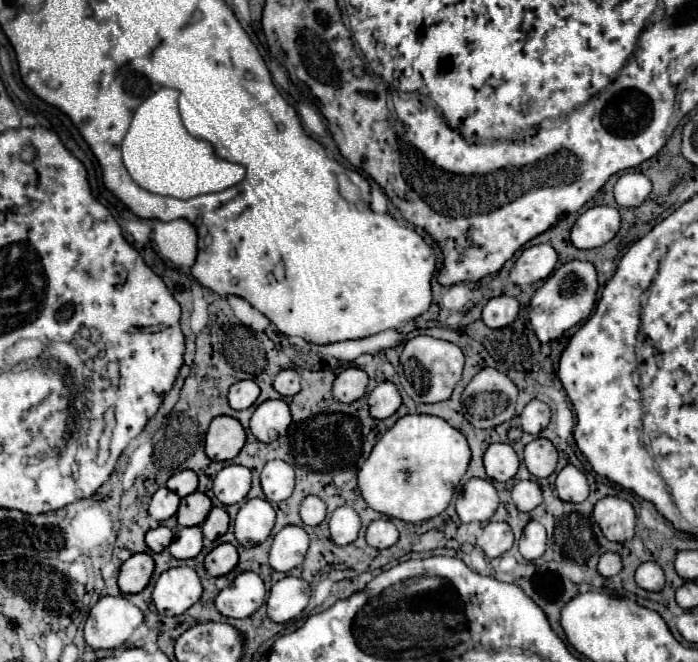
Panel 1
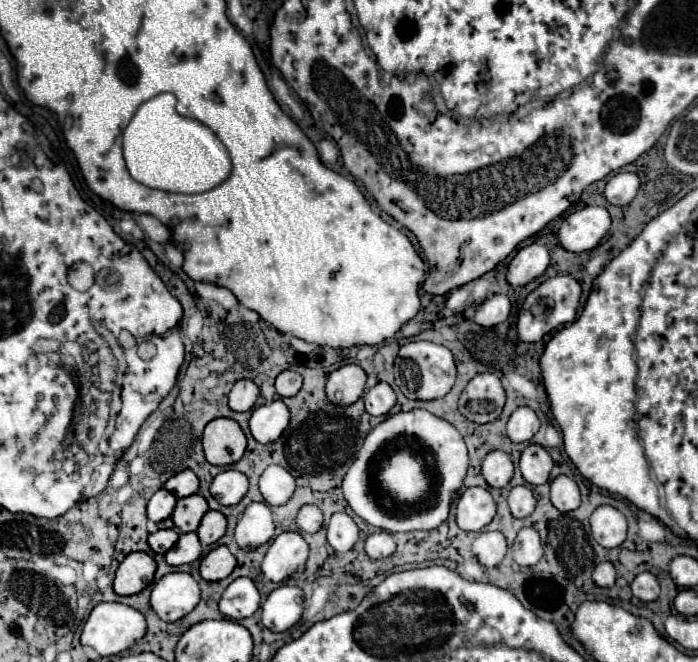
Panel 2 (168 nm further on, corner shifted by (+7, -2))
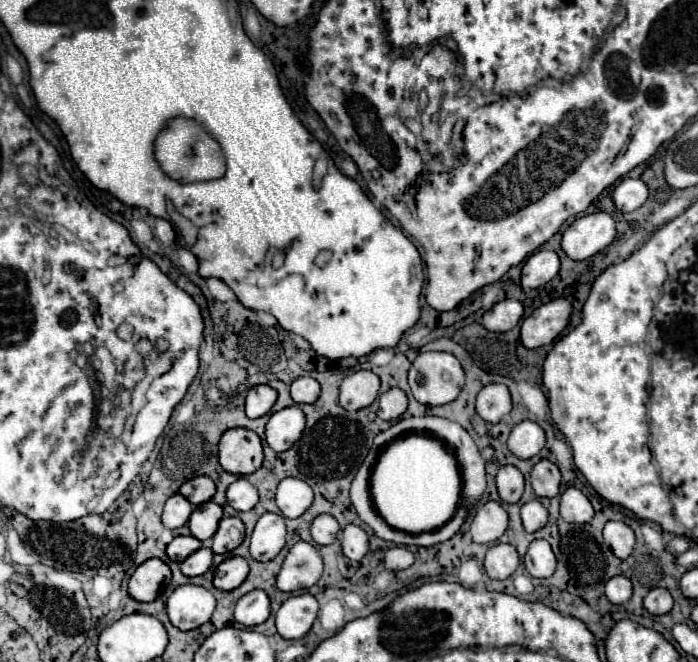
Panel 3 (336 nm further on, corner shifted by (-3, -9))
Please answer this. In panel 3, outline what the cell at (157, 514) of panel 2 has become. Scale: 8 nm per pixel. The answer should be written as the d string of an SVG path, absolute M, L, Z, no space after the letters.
M176 493L176 495L172 495L172 497L166 501L166 505L164 505L162 523L164 523L168 529L178 529L178 527L182 527L182 525L188 521L190 513L192 513L192 505L190 505L180 493Z

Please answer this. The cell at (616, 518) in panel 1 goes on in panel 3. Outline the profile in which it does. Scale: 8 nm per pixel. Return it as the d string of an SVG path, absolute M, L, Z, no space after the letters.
M608 521L604 525L604 543L612 549L612 553L620 559L630 557L632 549L634 549L634 531L622 523L622 521Z

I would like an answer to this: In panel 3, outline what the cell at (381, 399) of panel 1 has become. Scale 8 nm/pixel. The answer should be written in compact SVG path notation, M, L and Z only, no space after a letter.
M392 387L380 395L380 409L378 417L384 421L396 421L408 409L408 399L402 389Z

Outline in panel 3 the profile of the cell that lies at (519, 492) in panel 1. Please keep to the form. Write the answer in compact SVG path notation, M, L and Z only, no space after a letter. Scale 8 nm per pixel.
M538 499L522 505L522 523L524 523L526 531L530 531L530 533L538 531L540 527L546 525L546 521L548 521L548 511Z

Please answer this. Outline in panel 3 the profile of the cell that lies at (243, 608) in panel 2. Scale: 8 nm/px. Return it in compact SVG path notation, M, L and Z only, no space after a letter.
M262 589L246 593L234 609L234 619L244 627L254 627L270 617L270 599Z

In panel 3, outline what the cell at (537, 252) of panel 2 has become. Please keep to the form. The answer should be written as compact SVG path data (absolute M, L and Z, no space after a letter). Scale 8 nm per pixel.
M536 251L522 267L522 287L538 289L558 275L560 259L554 251Z

